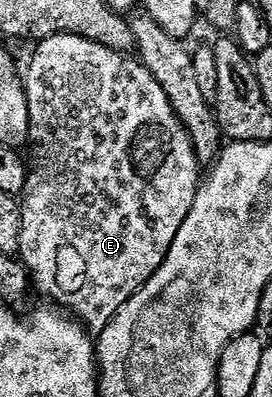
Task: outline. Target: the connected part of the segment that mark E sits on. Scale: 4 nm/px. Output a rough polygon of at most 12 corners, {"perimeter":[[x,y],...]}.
{"perimeter":[[137,57],[24,70],[17,257],[91,335],[164,264],[200,163]]}

